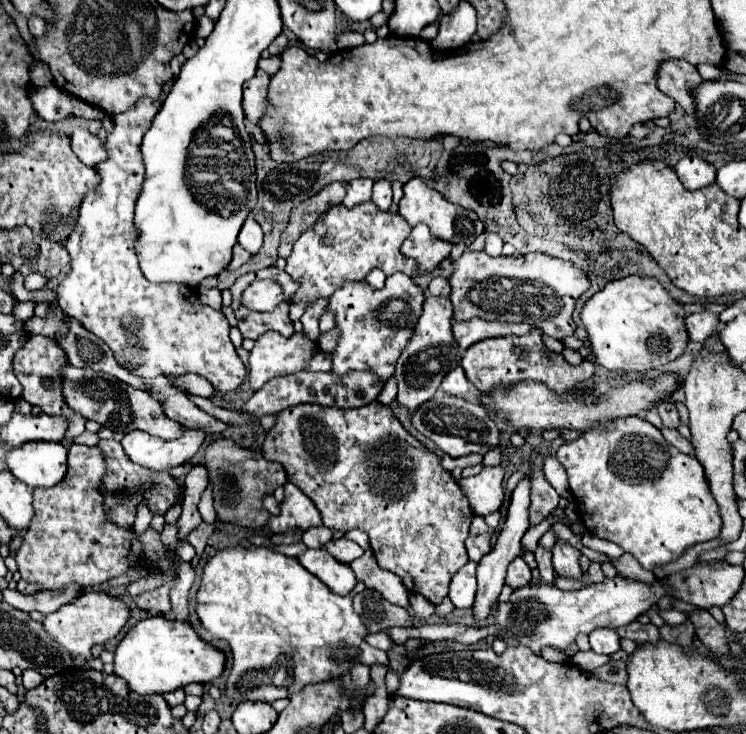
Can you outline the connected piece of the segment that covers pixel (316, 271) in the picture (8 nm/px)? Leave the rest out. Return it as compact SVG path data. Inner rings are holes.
M372 202L352 210L342 204L326 210L320 214L316 224L294 242L292 254L288 256L284 270L294 282L300 282L300 288L290 298L290 304L302 302L308 308L320 298L330 298L342 282L364 280L372 268L380 268L386 276L392 276L394 272L414 276L418 272L418 264L400 252L400 246L408 234L410 226L400 214L380 212Z

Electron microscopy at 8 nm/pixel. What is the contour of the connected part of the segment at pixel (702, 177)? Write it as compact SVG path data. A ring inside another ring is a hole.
M686 156L676 164L676 174L686 190L700 190L716 182L716 168L698 156Z

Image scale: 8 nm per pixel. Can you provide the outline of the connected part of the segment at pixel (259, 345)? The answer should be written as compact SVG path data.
M278 332L262 334L250 350L250 388L256 392L274 376L304 370L316 352L318 344L308 340L302 332L296 332L290 338L284 338Z

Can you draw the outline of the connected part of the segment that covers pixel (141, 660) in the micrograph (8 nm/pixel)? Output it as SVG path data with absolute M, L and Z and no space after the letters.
M150 616L138 620L114 650L114 674L126 680L128 688L140 696L166 694L190 682L206 684L224 670L224 654L204 644L188 622Z

